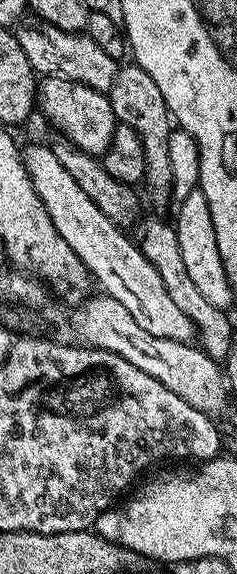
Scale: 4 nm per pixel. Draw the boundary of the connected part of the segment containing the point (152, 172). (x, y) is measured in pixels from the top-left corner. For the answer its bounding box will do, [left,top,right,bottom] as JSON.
[108,62,173,206]

